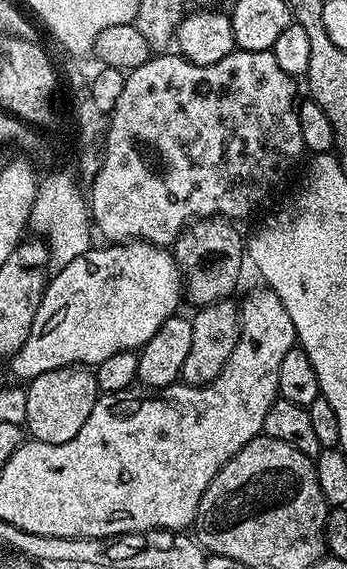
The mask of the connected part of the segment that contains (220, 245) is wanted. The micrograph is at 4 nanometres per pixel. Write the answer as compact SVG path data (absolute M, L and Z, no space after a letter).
M199 218L183 228L172 244L172 253L184 279L184 298L194 308L227 301L238 286L238 277L244 266L244 234L229 218Z

